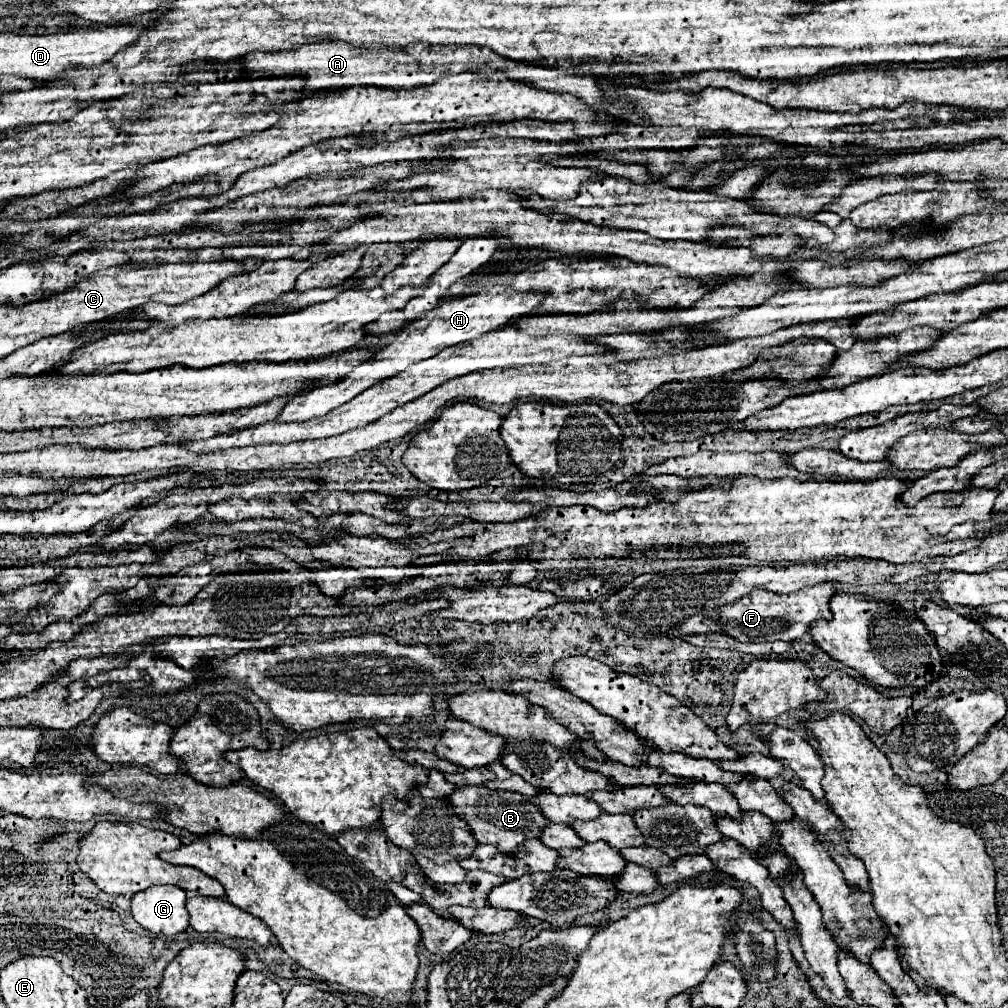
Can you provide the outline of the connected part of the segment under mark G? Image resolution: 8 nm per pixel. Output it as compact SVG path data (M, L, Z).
M152 886L132 896L130 912L134 920L154 932L174 936L190 924L186 912L186 892L174 886Z

